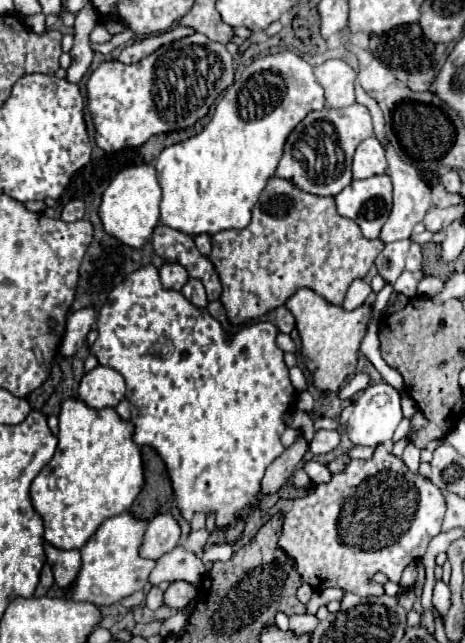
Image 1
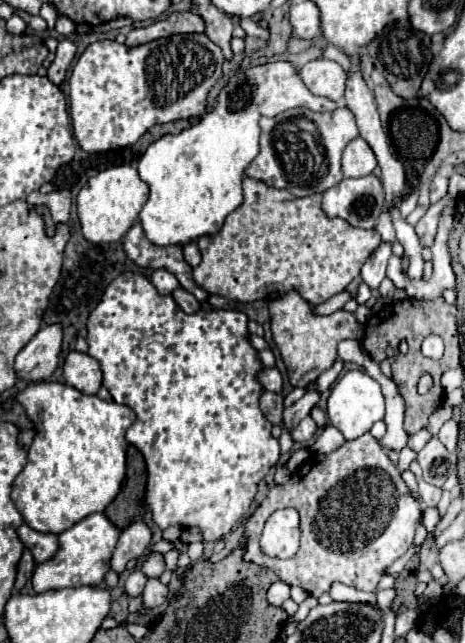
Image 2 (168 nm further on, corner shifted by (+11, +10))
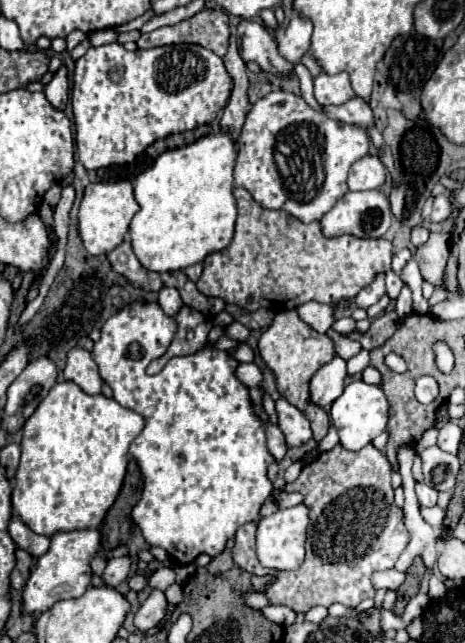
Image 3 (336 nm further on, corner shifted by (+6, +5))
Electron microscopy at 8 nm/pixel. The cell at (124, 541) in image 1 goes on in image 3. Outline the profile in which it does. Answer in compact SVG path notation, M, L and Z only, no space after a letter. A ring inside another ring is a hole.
M96 528L88 530L72 530L72 532L58 532L52 536L50 550L36 560L34 572L24 586L22 600L26 612L46 612L54 602L66 598L80 598L92 584L92 568L90 558L94 558L102 550L102 534Z

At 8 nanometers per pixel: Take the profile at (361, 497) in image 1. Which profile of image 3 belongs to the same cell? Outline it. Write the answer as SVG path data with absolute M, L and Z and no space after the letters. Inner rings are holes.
M372 444L358 452L344 450L342 446L322 452L304 466L292 484L284 486L284 492L300 492L310 510L306 560L302 566L292 572L272 572L260 566L256 558L256 522L238 528L232 548L234 562L250 574L274 574L276 582L266 590L266 596L272 604L286 604L296 612L308 612L312 606L330 606L334 602L354 608L362 600L374 598L372 574L394 568L394 562L410 542L404 512L394 502L390 474L388 458Z

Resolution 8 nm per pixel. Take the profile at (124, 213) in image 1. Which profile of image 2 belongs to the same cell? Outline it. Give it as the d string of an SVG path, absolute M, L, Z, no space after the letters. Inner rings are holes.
M117 165L97 173L77 195L77 215L83 237L95 245L119 241L129 231L129 225L137 221L137 215L143 209L147 197L149 187L139 179L137 169L131 165Z

